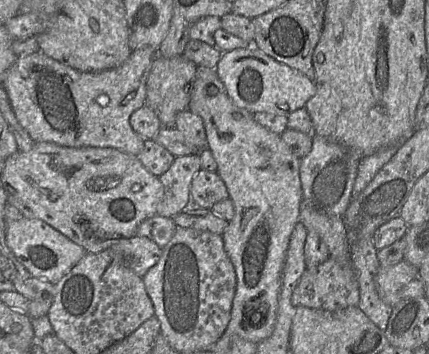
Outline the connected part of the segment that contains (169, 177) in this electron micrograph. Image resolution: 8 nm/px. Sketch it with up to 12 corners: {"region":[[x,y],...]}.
{"region":[[199,153],[177,156],[159,178],[156,215],[172,218],[191,203]]}

